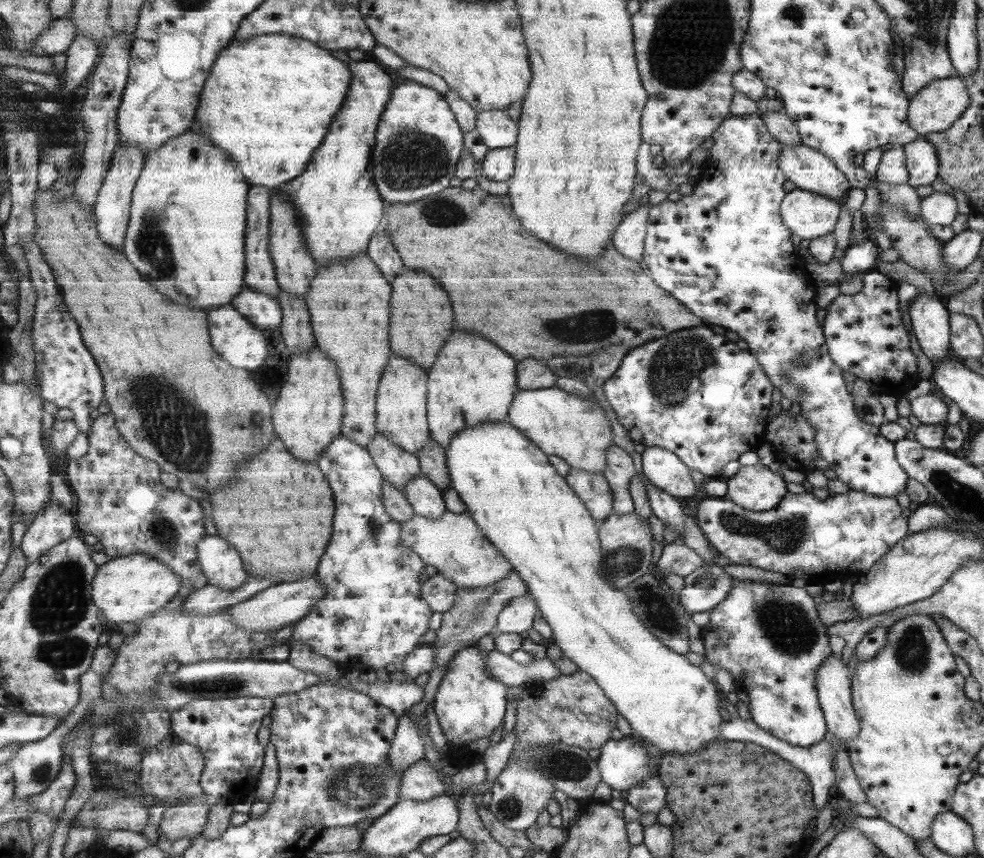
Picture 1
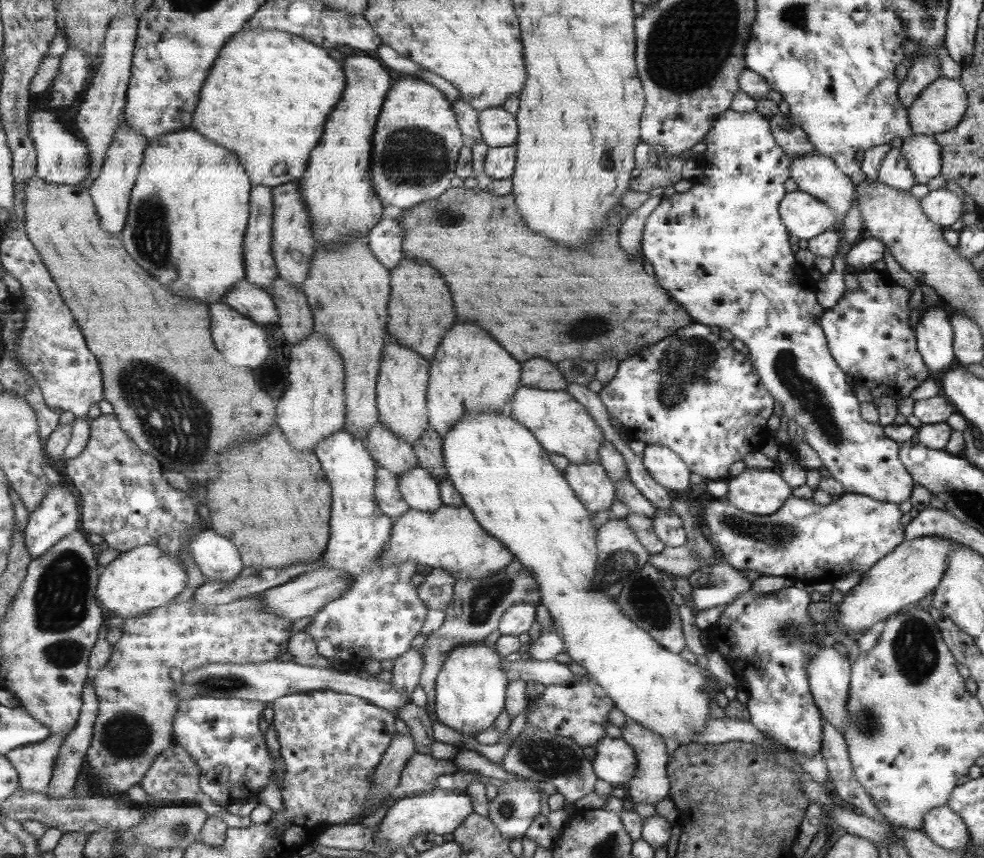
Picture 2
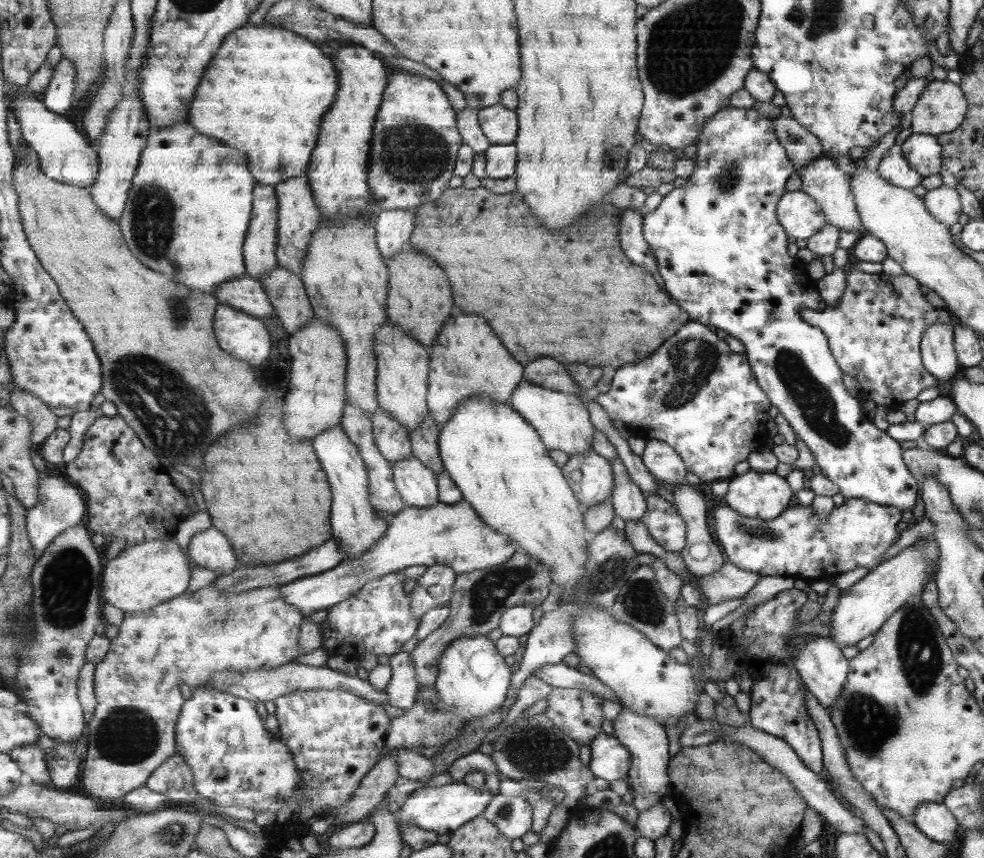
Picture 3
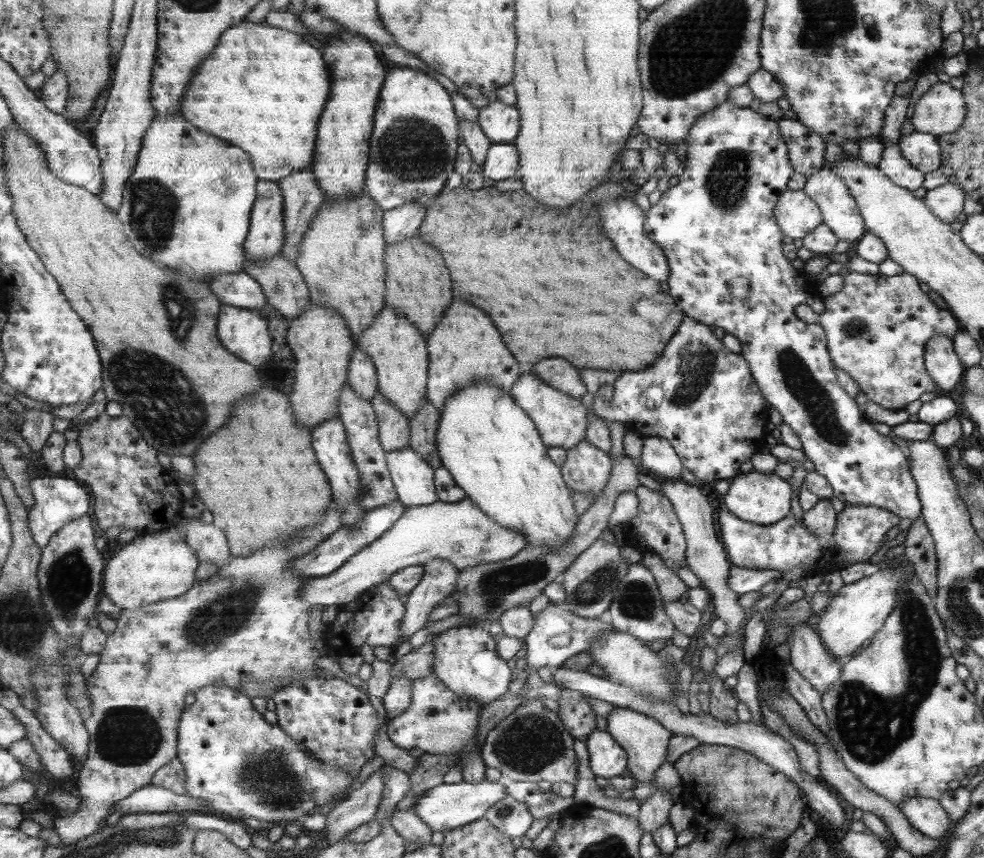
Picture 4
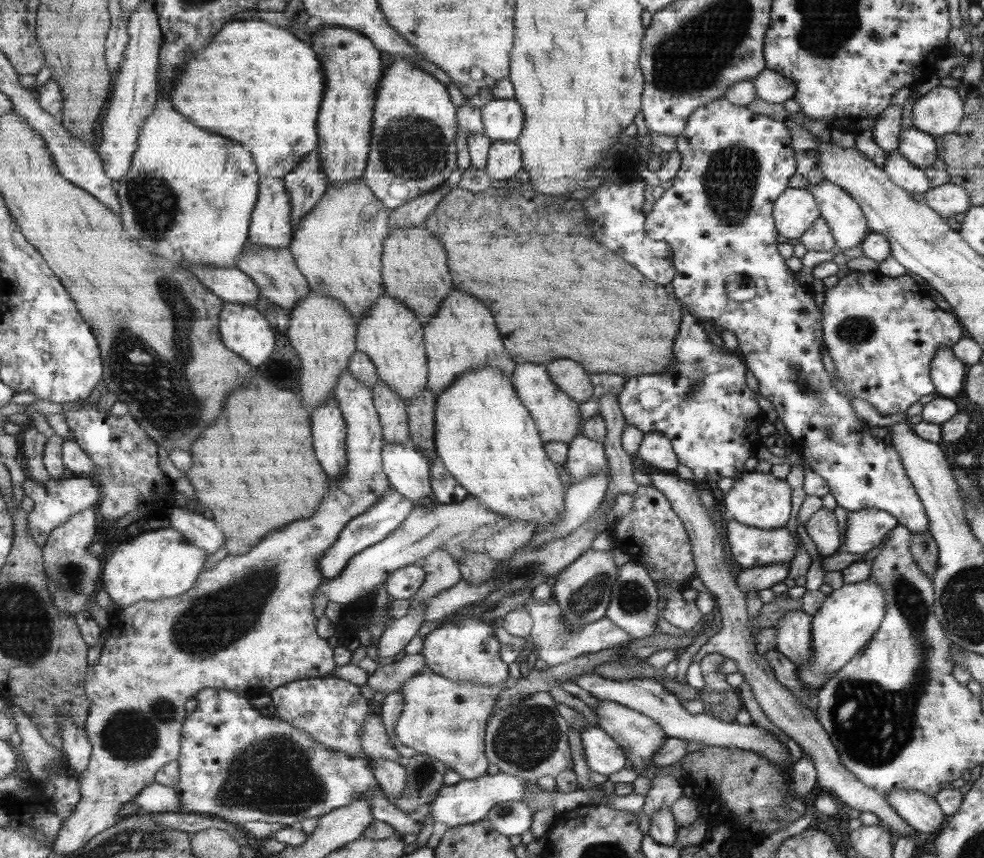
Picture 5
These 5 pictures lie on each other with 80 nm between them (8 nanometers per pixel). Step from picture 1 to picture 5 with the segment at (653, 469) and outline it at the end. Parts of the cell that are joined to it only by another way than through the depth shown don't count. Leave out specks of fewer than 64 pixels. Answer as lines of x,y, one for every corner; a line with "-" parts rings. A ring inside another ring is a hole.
658,432
643,433
642,441
636,451
639,458
650,468
664,472
675,472
676,454
673,454
671,440

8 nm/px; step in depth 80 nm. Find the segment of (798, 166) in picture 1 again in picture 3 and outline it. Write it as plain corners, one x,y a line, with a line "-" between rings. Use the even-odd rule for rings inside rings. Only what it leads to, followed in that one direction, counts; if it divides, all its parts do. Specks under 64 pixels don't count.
821,156
806,164
798,173
801,181
800,190
817,201
824,211
829,225
836,226
840,231
856,230
859,237
863,231
856,211
855,198
850,186
850,176
843,173
836,163
827,156

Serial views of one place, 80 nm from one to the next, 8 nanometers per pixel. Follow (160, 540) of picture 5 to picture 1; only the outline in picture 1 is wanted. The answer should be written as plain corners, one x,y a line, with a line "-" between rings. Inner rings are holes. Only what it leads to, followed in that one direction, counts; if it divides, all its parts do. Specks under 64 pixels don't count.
131,554
111,559
99,566
92,586
92,597
103,616
113,624
138,622
157,614
181,590
182,580
164,562
150,554

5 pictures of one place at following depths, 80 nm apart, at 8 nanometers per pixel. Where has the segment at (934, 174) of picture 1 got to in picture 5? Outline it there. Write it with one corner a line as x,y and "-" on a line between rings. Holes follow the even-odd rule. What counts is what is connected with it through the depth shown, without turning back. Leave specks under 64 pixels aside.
909,127
900,130
900,142
896,148
909,162
916,167
929,168
937,156
936,139
924,131

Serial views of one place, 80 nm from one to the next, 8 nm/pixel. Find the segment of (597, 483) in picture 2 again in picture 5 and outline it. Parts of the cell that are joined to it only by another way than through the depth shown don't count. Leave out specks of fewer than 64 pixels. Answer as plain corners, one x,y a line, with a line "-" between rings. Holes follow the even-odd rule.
581,435
568,444
564,470
568,482
579,482
600,470
606,470
607,459
601,442
589,440

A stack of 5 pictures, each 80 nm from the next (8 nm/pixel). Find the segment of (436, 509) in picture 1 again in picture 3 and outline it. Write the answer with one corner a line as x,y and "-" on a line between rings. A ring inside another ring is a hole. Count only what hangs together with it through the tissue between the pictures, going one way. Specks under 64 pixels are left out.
416,456
393,464
394,479
407,507
427,508
440,502
438,474
427,468

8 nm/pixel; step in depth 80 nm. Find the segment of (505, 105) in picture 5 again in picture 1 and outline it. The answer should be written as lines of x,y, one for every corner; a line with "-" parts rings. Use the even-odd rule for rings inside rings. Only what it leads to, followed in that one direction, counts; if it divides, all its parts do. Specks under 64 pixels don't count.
487,110
478,113
476,129
490,149
514,146
516,123
511,121
505,110

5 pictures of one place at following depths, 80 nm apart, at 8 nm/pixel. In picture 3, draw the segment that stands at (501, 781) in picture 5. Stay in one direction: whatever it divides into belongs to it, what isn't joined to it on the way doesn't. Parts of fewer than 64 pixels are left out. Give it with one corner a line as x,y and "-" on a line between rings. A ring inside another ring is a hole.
455,782
450,785
429,788
421,785
415,790
408,800
405,801
396,813
396,821
401,829
404,824
418,826
423,830
437,834
452,834
459,830
465,823
472,821
476,816
484,814
489,802
495,798
486,787
475,789
465,783

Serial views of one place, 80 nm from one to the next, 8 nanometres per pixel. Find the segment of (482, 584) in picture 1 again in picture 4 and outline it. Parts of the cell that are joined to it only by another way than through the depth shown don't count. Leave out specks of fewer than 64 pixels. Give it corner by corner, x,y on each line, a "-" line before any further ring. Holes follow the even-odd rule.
467,497
456,503
446,503
440,500
427,506
408,507
404,516
397,521
387,533
381,535
375,542
365,546
360,553
352,556
336,573
324,577
308,578
300,588
300,597
313,606
341,606
358,599
366,590
389,581
400,570
409,566
425,566
427,563
440,558
449,560
460,571
468,566
479,566
491,562
501,562
515,557
527,545
527,538
519,531
509,530
508,527
499,526
489,515
481,510
480,506

